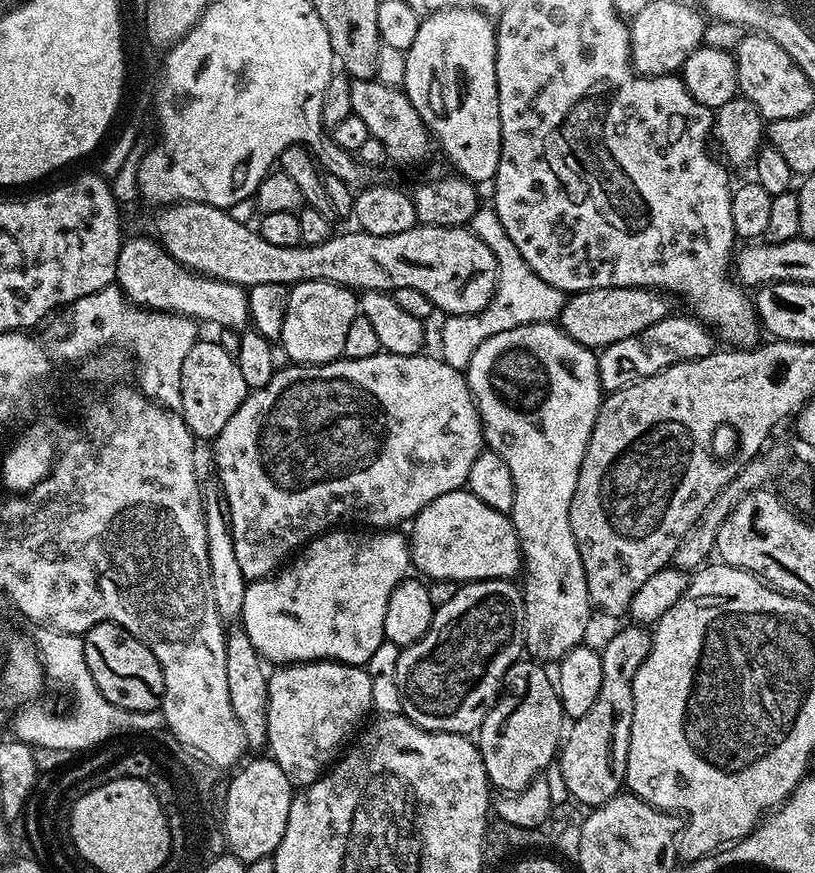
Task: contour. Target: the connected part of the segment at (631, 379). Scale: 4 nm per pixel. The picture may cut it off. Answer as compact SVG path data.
M670 315L662 322L654 322L654 326L642 330L642 334L622 338L622 342L614 342L603 348L596 357L601 389L605 393L617 392L675 364L709 356L717 347L717 337L710 331L709 325L691 315L683 315Z

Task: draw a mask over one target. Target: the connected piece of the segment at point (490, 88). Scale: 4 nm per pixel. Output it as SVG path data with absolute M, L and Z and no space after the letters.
M443 9L441 12L430 13L423 17L418 26L418 35L414 38L414 46L410 46L404 53L405 58L405 82L402 90L410 98L414 110L422 118L422 122L438 148L444 151L444 156L453 164L455 171L467 180L481 182L480 180L495 181L498 170L498 158L500 157L500 111L498 110L498 86L496 85L496 24L476 9Z

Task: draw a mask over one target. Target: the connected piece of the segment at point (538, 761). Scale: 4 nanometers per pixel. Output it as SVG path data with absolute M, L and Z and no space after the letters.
M531 658L516 660L514 666L506 670L502 695L478 730L478 747L489 785L493 789L501 788L504 794L523 793L558 756L566 717L553 677L544 668L547 667L543 663Z

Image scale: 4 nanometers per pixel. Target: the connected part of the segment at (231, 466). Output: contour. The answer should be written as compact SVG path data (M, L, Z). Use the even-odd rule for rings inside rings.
M381 351L370 358L353 360L332 360L329 364L293 364L288 368L277 367L276 373L266 382L266 386L254 388L234 410L234 415L222 426L212 448L212 460L216 463L218 487L224 493L228 503L228 521L234 538L234 555L238 557L238 566L245 580L260 580L263 576L273 575L291 557L313 537L323 536L329 530L336 530L344 524L365 524L368 530L396 530L407 525L434 498L442 494L459 492L470 478L470 466L474 458L485 451L484 428L480 424L480 415L476 409L476 400L468 385L467 375L461 369L450 366L439 355L399 356L393 352Z

